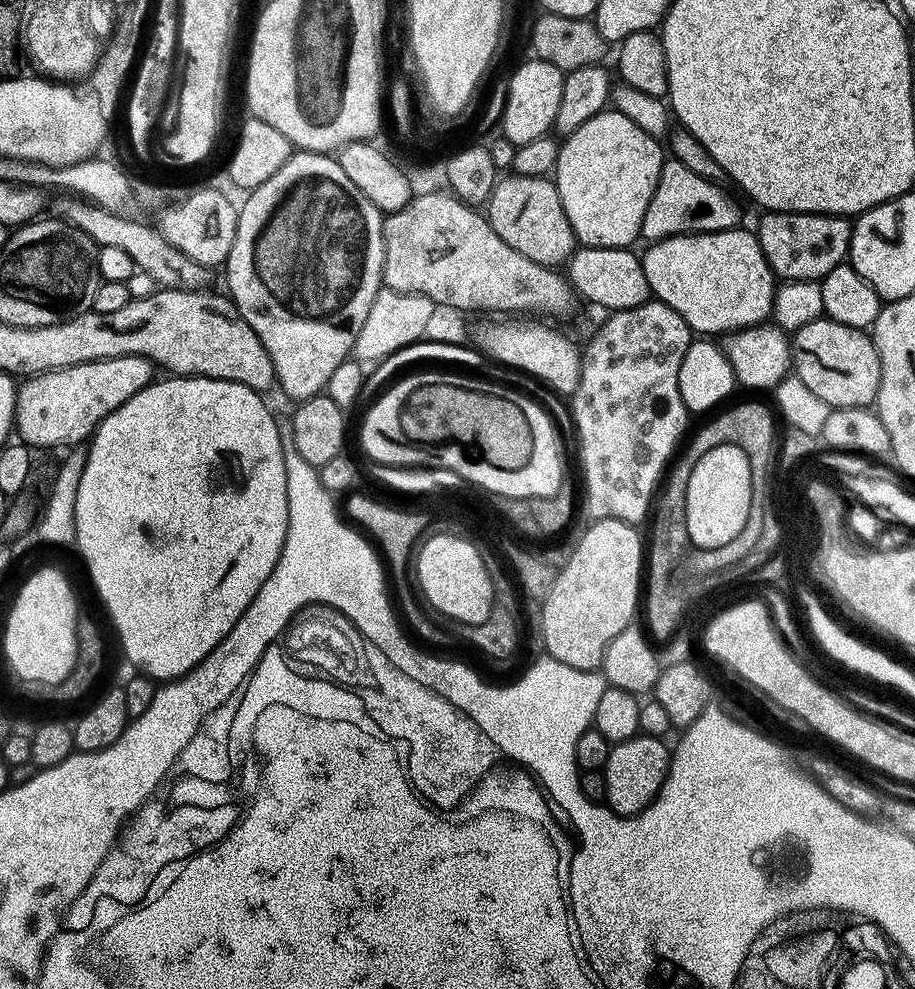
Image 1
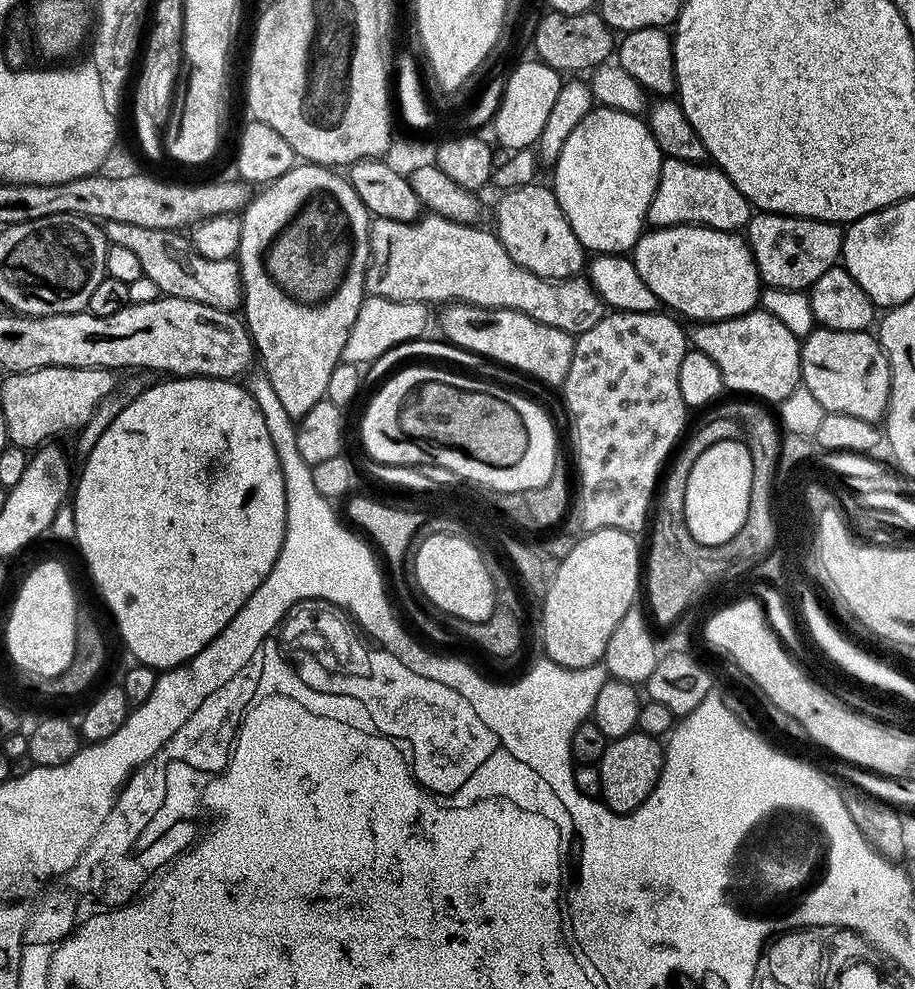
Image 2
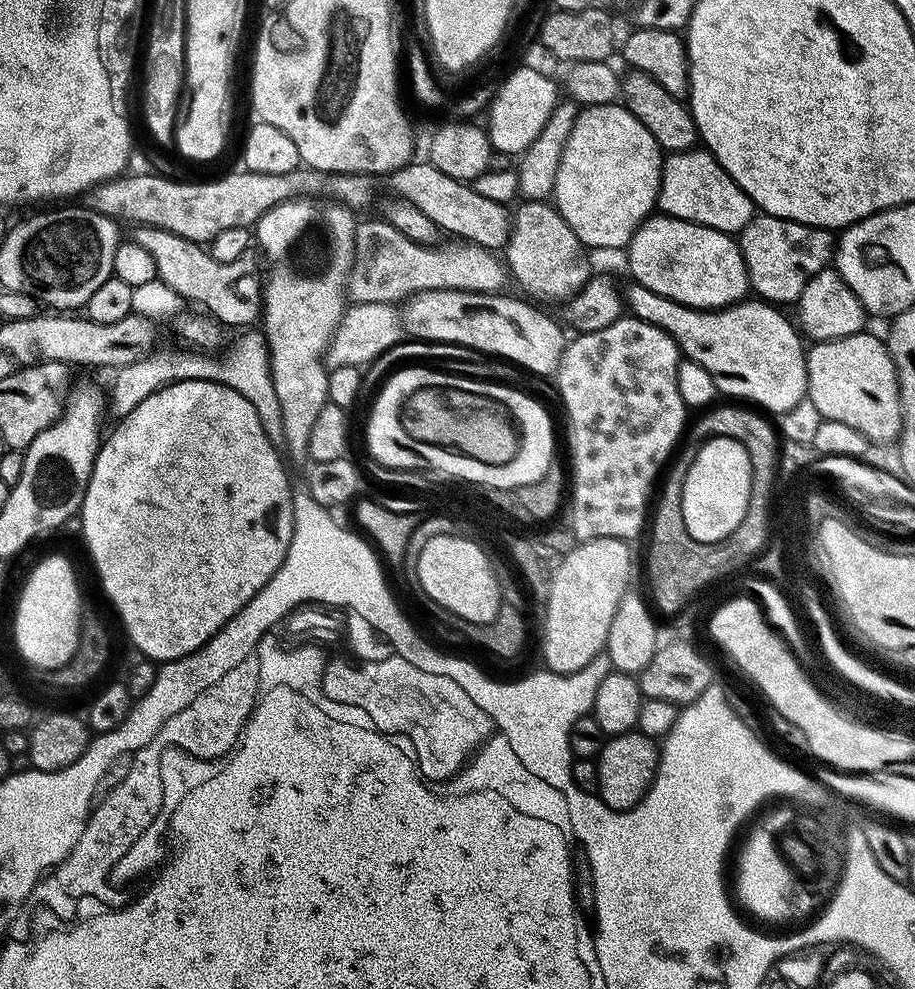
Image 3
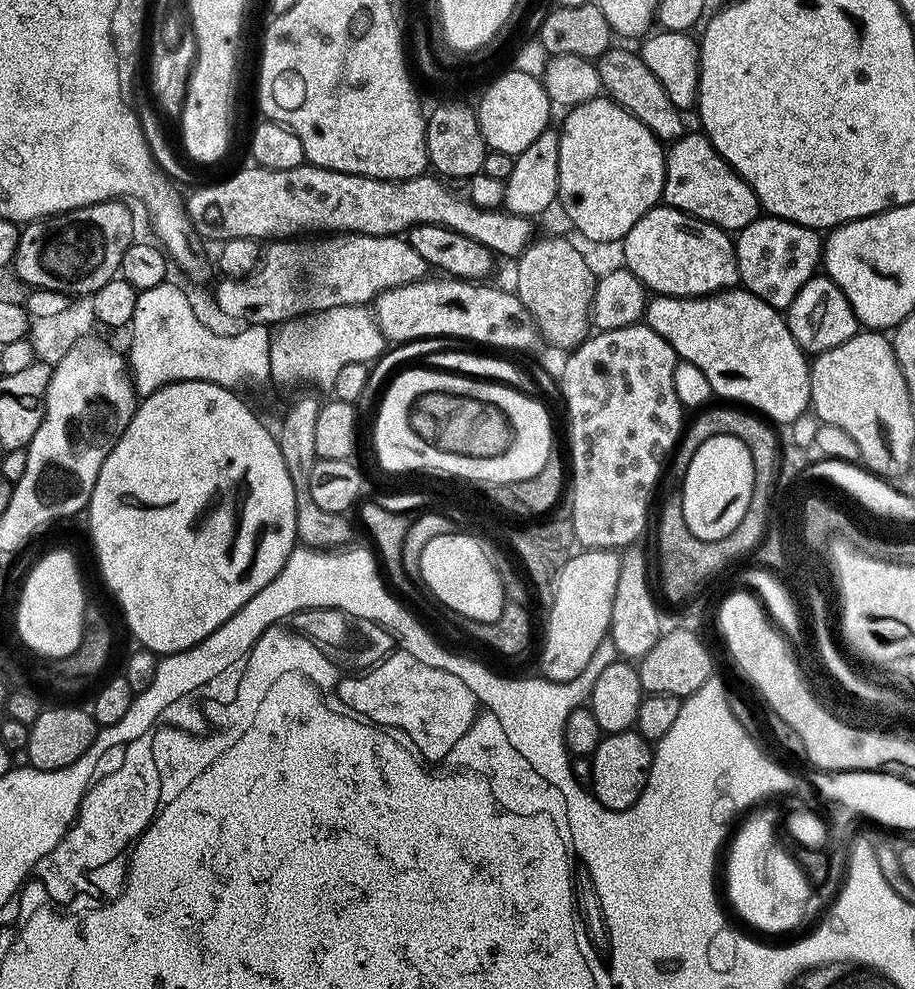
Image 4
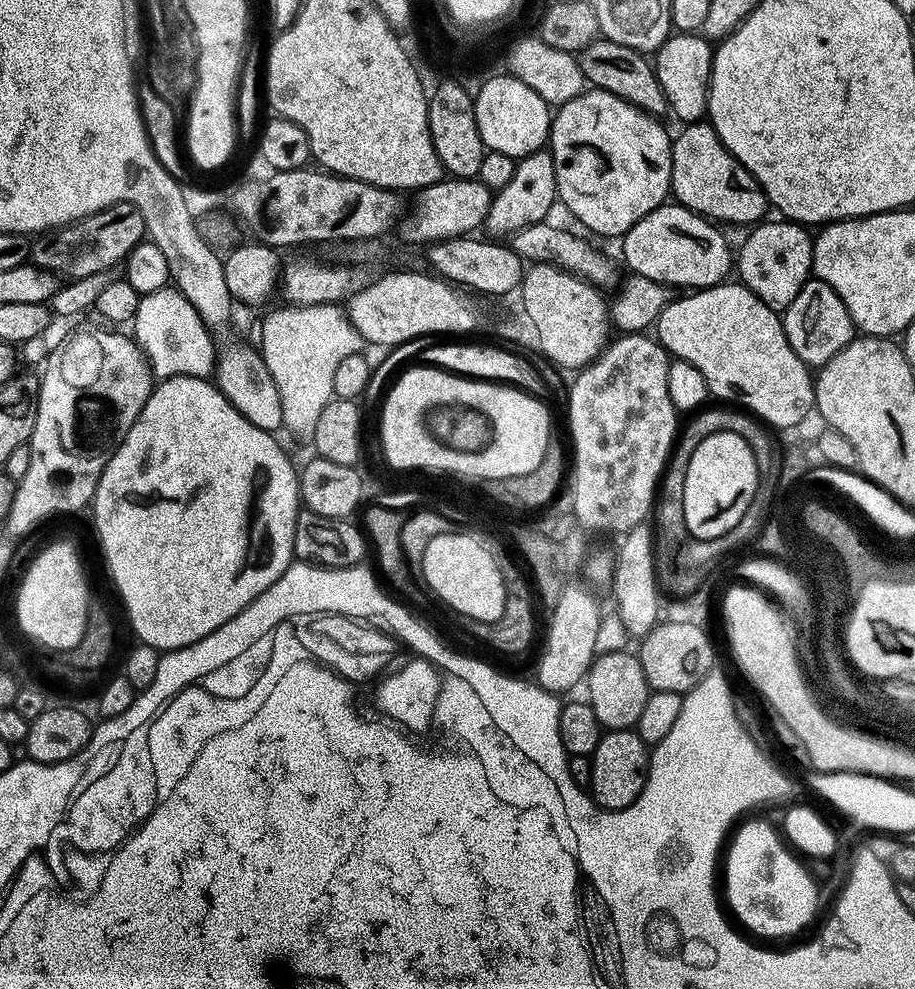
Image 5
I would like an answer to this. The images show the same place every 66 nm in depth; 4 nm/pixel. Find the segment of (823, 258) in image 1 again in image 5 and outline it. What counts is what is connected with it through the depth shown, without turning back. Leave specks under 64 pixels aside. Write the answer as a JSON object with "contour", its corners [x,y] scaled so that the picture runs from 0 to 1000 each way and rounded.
{"contour":[[[834,223],[825,228],[804,257],[804,273],[809,285],[822,294],[835,307],[849,315],[861,311],[873,293],[886,280],[889,263],[889,240],[875,226],[869,223]]]}

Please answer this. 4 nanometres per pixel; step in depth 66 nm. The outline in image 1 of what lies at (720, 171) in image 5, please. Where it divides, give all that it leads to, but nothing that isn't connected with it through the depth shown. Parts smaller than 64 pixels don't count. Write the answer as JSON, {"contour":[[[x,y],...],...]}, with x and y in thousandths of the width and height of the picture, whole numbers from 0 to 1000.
{"contour":[[[727,161],[723,172],[719,176],[719,188],[715,188],[715,200],[710,200],[710,208],[706,208],[706,216],[702,220],[699,239],[708,245],[727,243],[733,239],[750,239],[754,235],[788,235],[795,231],[805,230],[810,225],[809,210],[787,191],[788,187],[781,182],[773,182],[745,164]]]}

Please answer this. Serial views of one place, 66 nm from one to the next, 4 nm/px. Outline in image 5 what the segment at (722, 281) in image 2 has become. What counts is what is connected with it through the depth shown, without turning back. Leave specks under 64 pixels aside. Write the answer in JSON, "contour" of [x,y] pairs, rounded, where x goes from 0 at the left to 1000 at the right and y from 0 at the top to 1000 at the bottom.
{"contour":[[[738,204],[720,206],[706,220],[698,224],[680,240],[682,247],[682,263],[687,267],[690,274],[697,279],[705,279],[720,287],[728,287],[739,293],[764,293],[779,291],[788,286],[796,274],[802,271],[802,255],[796,252],[796,243],[786,235],[779,223],[748,210]]]}

